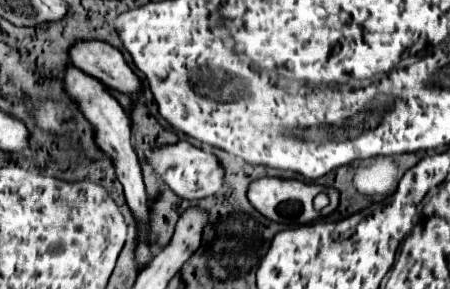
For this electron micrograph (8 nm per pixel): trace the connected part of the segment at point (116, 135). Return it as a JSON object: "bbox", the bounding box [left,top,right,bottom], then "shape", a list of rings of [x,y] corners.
{"bbox":[65,66,153,268],"shape":[[[69,66],[67,68],[67,74],[65,74],[65,90],[71,94],[71,98],[79,104],[81,112],[85,114],[85,118],[93,124],[95,128],[95,140],[99,144],[99,148],[111,158],[113,162],[113,168],[115,168],[115,174],[119,178],[119,182],[123,184],[125,188],[125,198],[127,198],[127,204],[129,208],[133,210],[137,222],[139,222],[139,232],[141,232],[141,242],[139,242],[139,248],[137,248],[137,262],[141,268],[147,266],[147,262],[151,262],[153,258],[153,252],[147,244],[147,224],[149,224],[149,202],[147,202],[147,194],[145,194],[145,184],[143,184],[143,176],[141,176],[141,166],[139,166],[139,160],[137,160],[137,154],[131,146],[131,122],[129,122],[129,116],[125,114],[125,110],[119,106],[119,102],[105,90],[105,86],[83,74],[81,70]]]}

